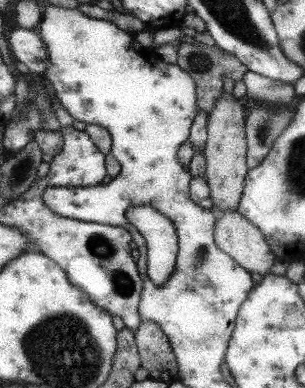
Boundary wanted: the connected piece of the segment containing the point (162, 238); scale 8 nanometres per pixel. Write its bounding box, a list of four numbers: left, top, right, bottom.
[127,207,177,286]

